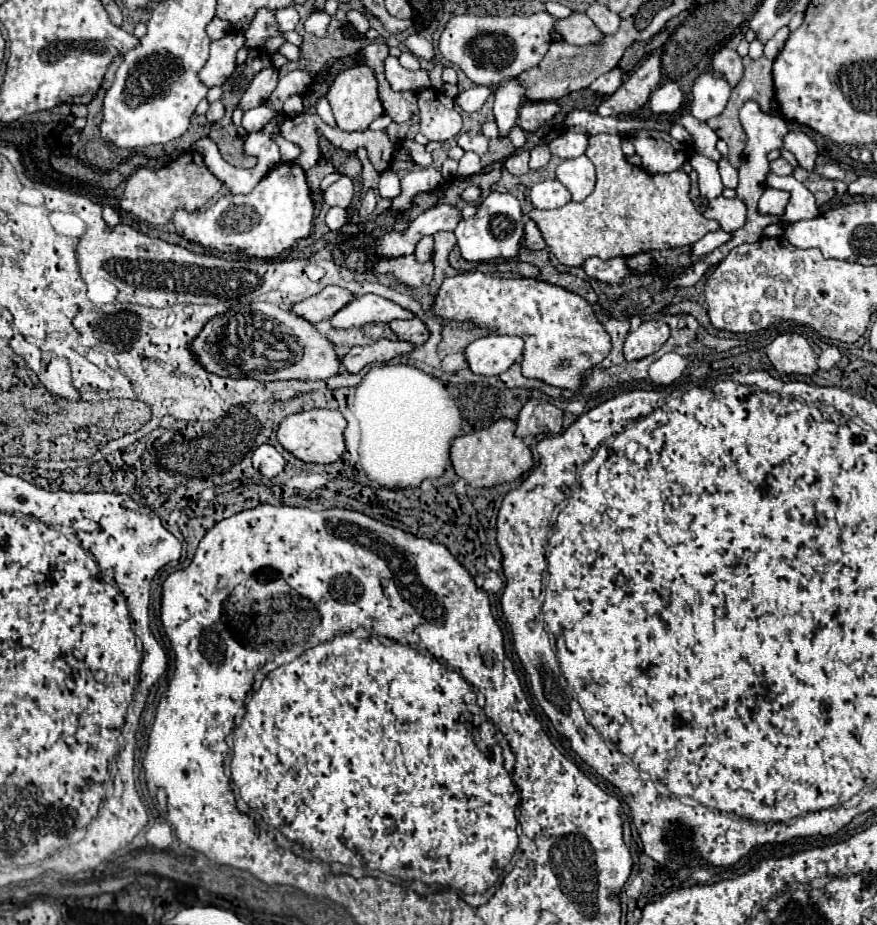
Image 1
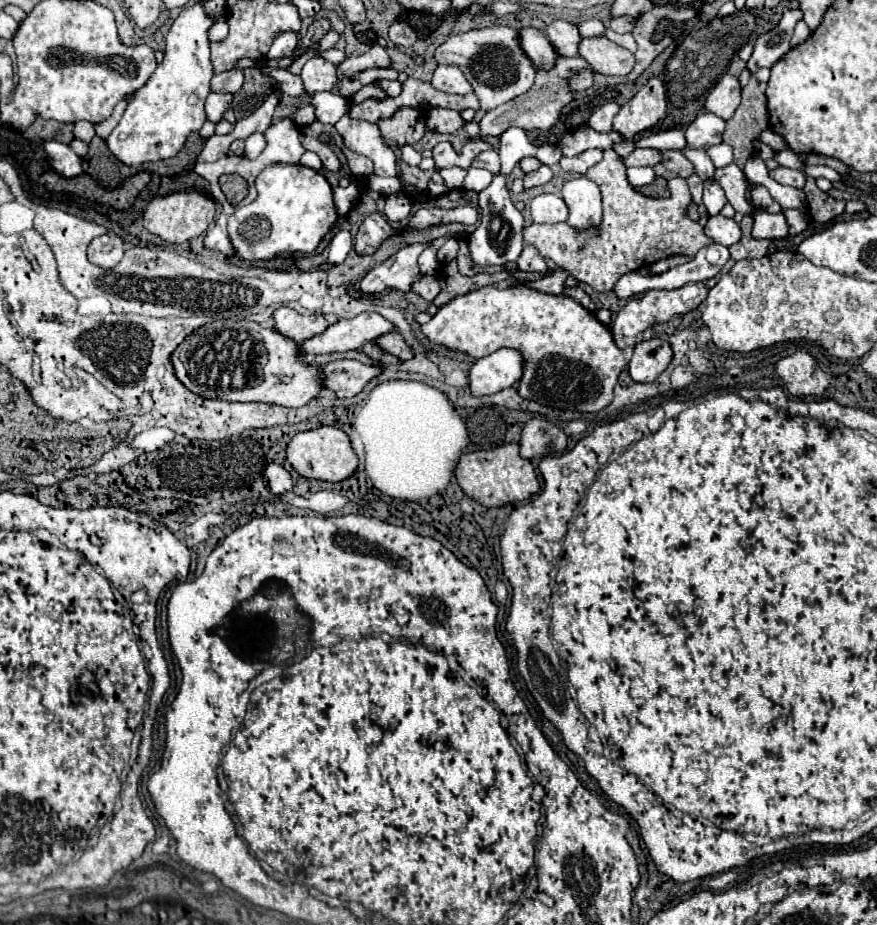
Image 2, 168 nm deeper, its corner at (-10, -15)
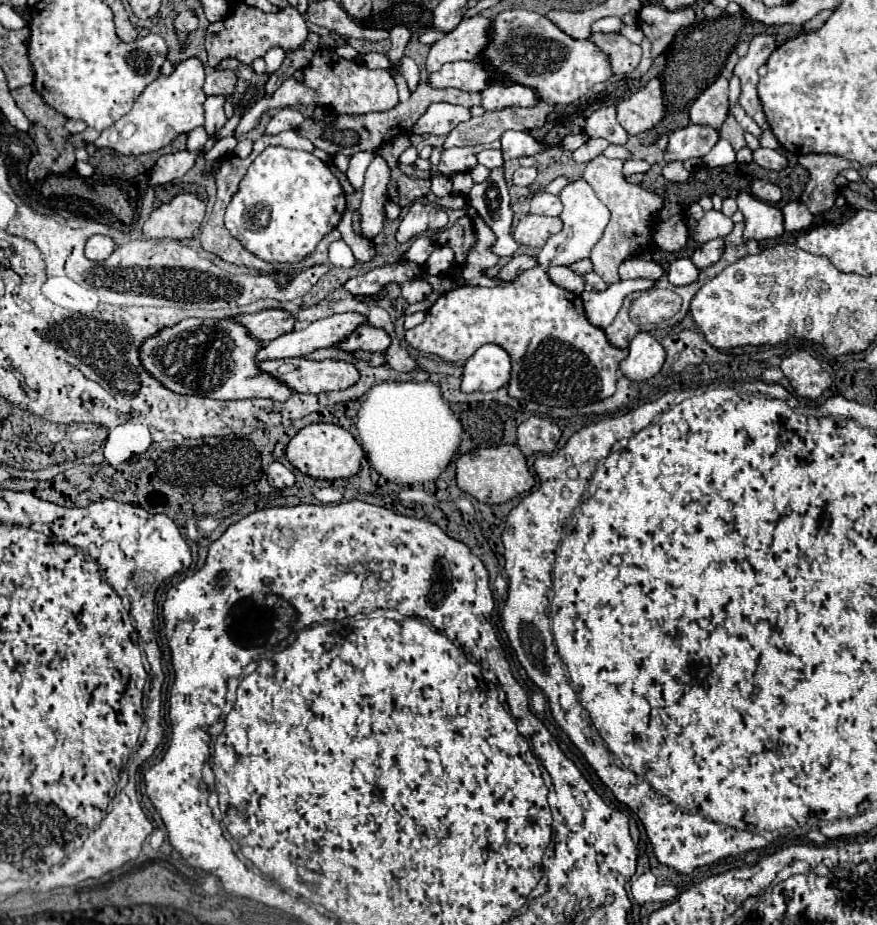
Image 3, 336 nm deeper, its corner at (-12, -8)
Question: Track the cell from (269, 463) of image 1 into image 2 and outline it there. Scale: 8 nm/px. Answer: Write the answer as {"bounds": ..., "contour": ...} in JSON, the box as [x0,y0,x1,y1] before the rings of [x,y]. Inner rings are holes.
{"bounds":[264,464,292,494],"contour":[[[268,464],[268,468],[264,470],[264,478],[266,478],[272,494],[284,494],[284,492],[292,490],[292,476],[280,464]]]}

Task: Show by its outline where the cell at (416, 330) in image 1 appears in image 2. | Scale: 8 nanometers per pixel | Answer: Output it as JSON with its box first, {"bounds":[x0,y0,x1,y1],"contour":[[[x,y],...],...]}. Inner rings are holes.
{"bounds":[376,332,414,360],"contour":[[[390,332],[388,336],[380,336],[380,338],[376,340],[376,344],[378,344],[382,350],[386,350],[386,352],[398,356],[400,360],[410,360],[410,358],[414,358],[412,348],[408,346],[408,342],[404,340],[404,336],[402,336],[400,332]]]}

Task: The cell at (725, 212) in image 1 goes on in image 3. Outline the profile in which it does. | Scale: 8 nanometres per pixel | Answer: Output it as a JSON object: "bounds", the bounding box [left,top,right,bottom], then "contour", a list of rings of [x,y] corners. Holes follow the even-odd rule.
{"bounds":[690,209,734,245],"contour":[[[712,209],[712,211],[708,211],[708,213],[694,225],[694,229],[690,231],[690,235],[692,235],[692,239],[694,239],[698,245],[702,245],[702,243],[706,243],[706,241],[710,241],[710,239],[726,237],[732,227],[734,227],[734,223],[732,223],[730,217],[726,217],[726,215],[722,215],[720,211],[714,211],[714,209]]]}

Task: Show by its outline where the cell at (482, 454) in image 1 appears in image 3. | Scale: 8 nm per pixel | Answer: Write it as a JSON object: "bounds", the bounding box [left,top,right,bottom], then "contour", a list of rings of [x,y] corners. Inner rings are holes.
{"bounds":[456,445,534,505],"contour":[[[516,445],[484,447],[464,453],[456,459],[456,483],[458,487],[486,505],[500,505],[532,489],[534,477],[526,467],[526,457]]]}

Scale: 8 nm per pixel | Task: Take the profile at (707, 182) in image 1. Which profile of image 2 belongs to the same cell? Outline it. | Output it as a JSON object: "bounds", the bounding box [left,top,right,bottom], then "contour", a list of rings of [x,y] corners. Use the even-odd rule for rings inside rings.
{"bounds":[702,180,728,216],"contour":[[[706,180],[704,182],[704,198],[702,198],[708,216],[716,216],[720,214],[720,210],[724,208],[724,204],[728,202],[724,196],[724,190],[720,188],[720,184],[716,180]]]}

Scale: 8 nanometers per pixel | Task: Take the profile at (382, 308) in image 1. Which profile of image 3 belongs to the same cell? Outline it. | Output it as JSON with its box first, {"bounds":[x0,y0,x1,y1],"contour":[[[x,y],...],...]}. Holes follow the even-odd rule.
{"bounds":[256,313,366,361],"contour":[[[358,313],[330,315],[326,319],[310,323],[308,327],[298,327],[286,335],[280,335],[280,337],[264,343],[256,353],[256,361],[304,357],[306,353],[316,351],[320,347],[334,347],[336,343],[346,339],[364,321],[366,319]]]}

